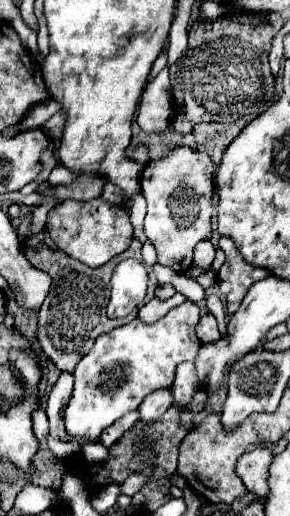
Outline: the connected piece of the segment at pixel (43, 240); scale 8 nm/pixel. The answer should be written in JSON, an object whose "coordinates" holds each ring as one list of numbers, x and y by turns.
{"coordinates":[[24,215,22,225,18,229,18,235,24,243,26,259,36,269,40,269,52,277,50,293,48,293,48,297,38,313,38,341,42,345,44,355,56,365,56,369,60,369,64,373,72,373,76,363,92,349,94,341,102,333,108,333,112,329,110,319,106,317,110,275,122,259,134,257,134,259,142,261,142,255,140,255,142,243,138,239,134,239,132,245,122,255,114,257,112,261,108,261,106,265,102,265,98,269,92,269,92,267,68,257,64,251,60,251,54,245,54,241,50,239,46,229,36,233,36,235,30,235,28,231,30,231,30,215]]}

